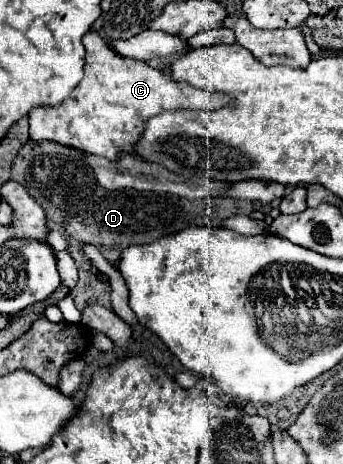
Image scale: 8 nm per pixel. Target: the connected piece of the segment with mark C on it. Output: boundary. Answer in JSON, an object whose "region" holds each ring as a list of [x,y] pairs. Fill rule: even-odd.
{"region":[[[89,30],[83,36],[83,44],[87,50],[85,58],[85,76],[75,86],[71,96],[63,100],[59,106],[37,106],[29,112],[29,134],[33,140],[53,140],[63,146],[75,146],[83,152],[91,152],[97,156],[105,156],[109,160],[117,160],[117,152],[133,152],[133,144],[141,136],[143,122],[147,116],[159,114],[163,110],[183,110],[183,108],[199,108],[199,110],[217,110],[229,104],[225,94],[215,94],[207,90],[199,90],[189,86],[187,82],[173,82],[167,72],[155,70],[149,64],[133,58],[123,58],[117,54],[95,30]]]}

